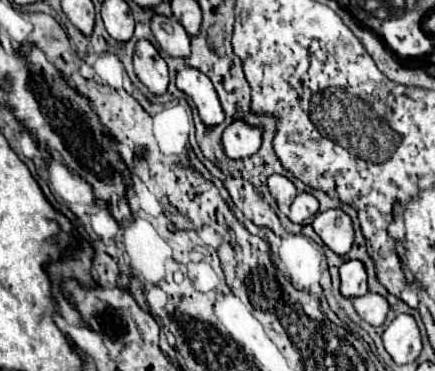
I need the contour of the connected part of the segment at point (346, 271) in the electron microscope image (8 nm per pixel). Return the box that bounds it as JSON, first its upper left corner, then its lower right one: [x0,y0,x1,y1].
[340,259,368,297]

